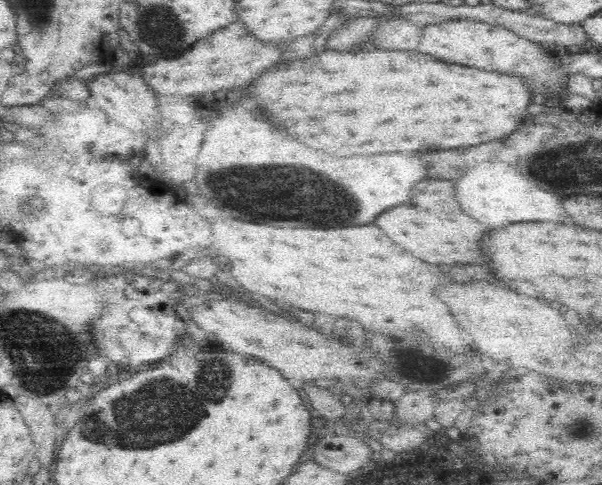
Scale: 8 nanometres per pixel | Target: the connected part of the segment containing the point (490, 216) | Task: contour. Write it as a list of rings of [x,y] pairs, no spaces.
[[[506,162],[482,163],[480,169],[474,169],[458,179],[458,201],[462,209],[482,221],[492,229],[504,229],[516,223],[542,223],[542,221],[558,221],[572,223],[568,211],[564,208],[562,199],[556,199],[555,193],[538,189],[532,181],[522,177],[519,171],[514,171]]]

